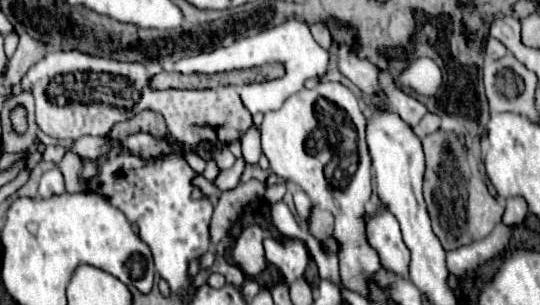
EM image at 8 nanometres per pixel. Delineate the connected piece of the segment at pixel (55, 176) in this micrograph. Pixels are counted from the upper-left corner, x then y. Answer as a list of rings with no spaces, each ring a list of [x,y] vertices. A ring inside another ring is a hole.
[[[52,167],[50,171],[46,171],[40,179],[40,187],[38,187],[38,195],[40,197],[52,197],[52,195],[62,195],[64,189],[64,177],[62,171],[58,167]]]

